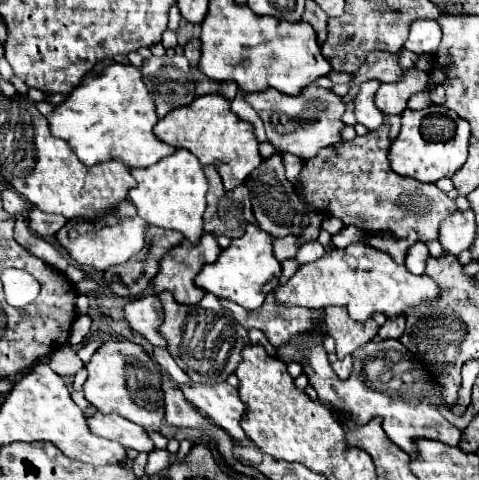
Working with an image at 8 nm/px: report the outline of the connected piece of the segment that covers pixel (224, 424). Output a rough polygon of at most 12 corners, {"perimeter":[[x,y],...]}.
{"perimeter":[[228,383],[182,385],[184,397],[234,441],[244,403]]}

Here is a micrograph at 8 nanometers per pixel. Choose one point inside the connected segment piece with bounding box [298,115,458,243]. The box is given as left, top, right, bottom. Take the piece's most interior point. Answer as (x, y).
(352, 180)

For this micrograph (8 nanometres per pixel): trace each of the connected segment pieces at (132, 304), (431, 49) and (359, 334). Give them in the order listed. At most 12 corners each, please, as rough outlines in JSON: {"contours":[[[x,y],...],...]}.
{"contours":[[[154,295],[130,299],[124,319],[152,345],[158,333],[162,305]],[[416,19],[404,49],[418,55],[436,53],[440,25],[436,19]],[[346,307],[324,309],[324,329],[344,359],[378,335],[374,319],[358,323]]]}

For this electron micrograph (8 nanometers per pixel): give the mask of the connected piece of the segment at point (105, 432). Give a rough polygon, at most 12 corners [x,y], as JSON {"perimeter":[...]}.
{"perimeter":[[102,413],[86,417],[94,435],[126,449],[152,451],[144,427]]}

